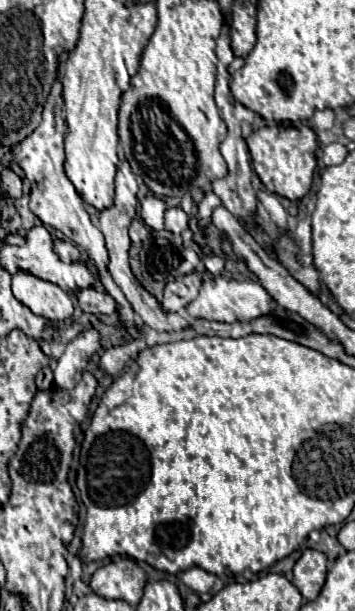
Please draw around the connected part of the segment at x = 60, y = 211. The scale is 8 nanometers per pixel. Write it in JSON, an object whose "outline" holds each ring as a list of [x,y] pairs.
{"outline":[[[55,80],[53,90],[47,98],[45,110],[43,110],[43,120],[37,126],[37,130],[33,130],[33,134],[29,138],[25,138],[25,142],[21,142],[21,146],[17,146],[17,160],[21,170],[25,172],[25,178],[31,182],[31,200],[29,200],[29,210],[45,224],[45,226],[53,226],[57,230],[61,230],[69,240],[73,240],[77,246],[83,248],[83,252],[87,254],[87,260],[91,262],[91,266],[97,270],[99,282],[103,284],[105,292],[115,300],[117,304],[117,314],[119,314],[119,322],[121,328],[127,330],[135,324],[135,312],[131,308],[131,304],[127,302],[125,294],[121,292],[121,288],[113,282],[111,274],[109,274],[109,256],[107,256],[107,248],[103,242],[103,234],[97,228],[97,224],[93,222],[93,216],[87,212],[85,204],[81,202],[81,196],[75,192],[75,186],[69,182],[69,178],[65,176],[63,170],[63,162],[65,162],[65,152],[63,152],[63,140],[65,140],[65,120],[63,120],[63,87],[59,84],[59,80]]]}

